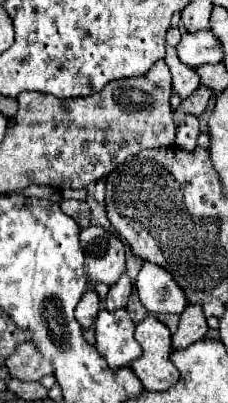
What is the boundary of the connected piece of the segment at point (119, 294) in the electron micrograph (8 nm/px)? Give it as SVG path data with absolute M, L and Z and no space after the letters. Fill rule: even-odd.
M122 275L122 279L118 279L116 287L110 287L108 295L106 295L106 309L108 311L118 311L118 309L124 309L128 305L128 299L130 299L130 293L132 293L132 281L128 275Z

